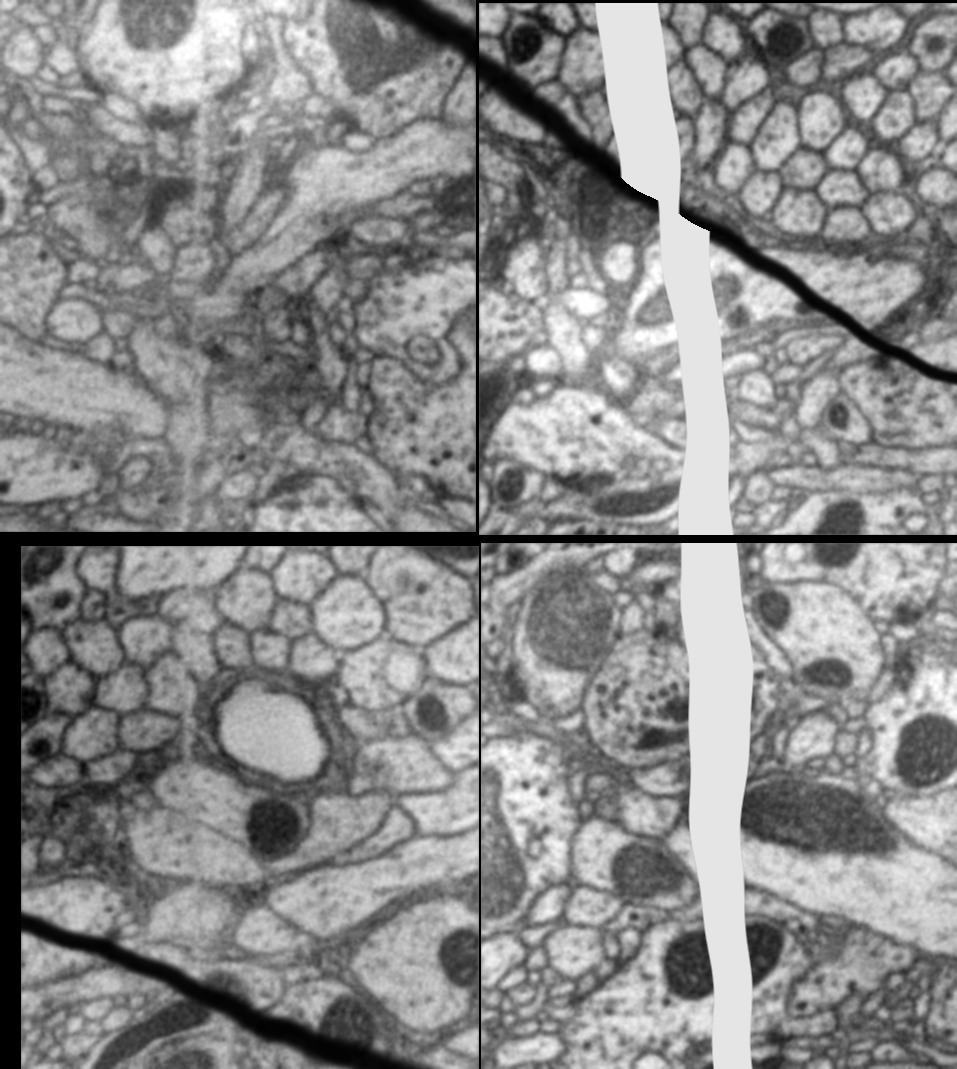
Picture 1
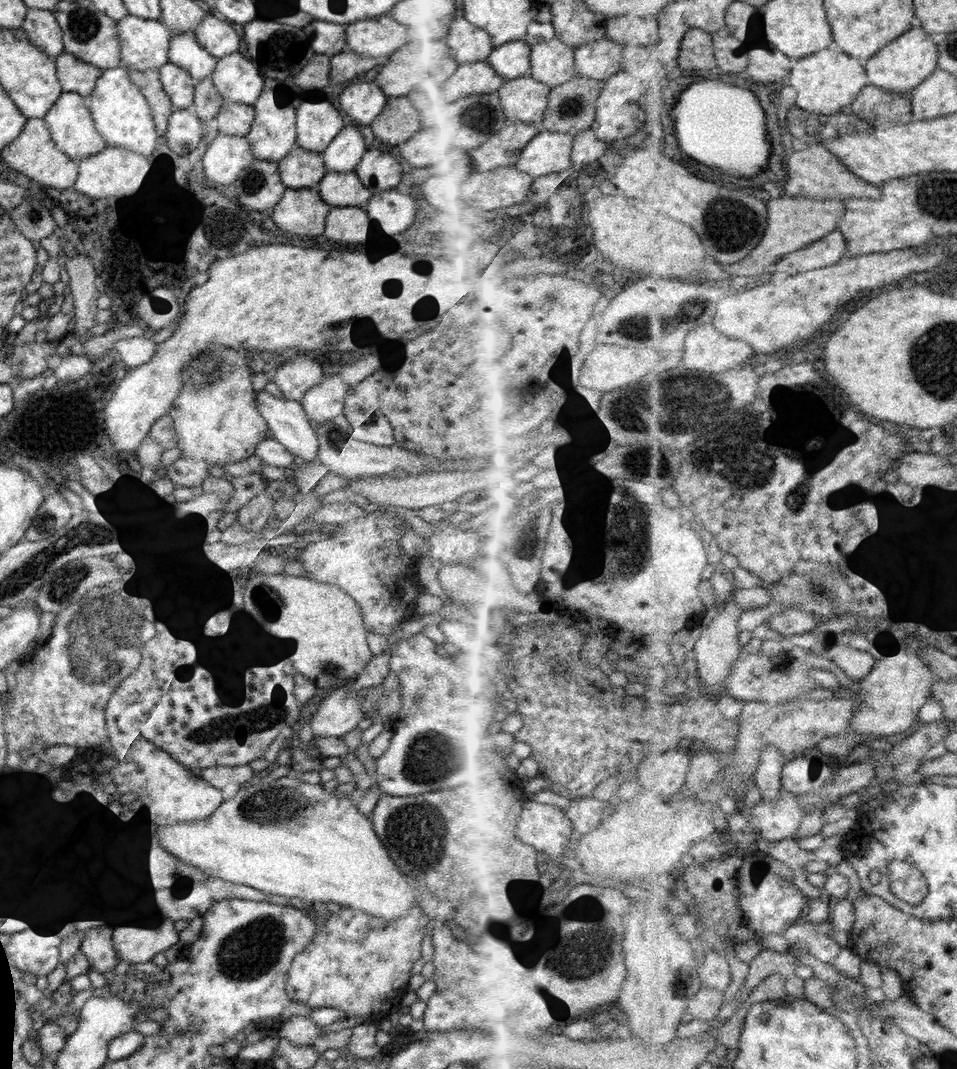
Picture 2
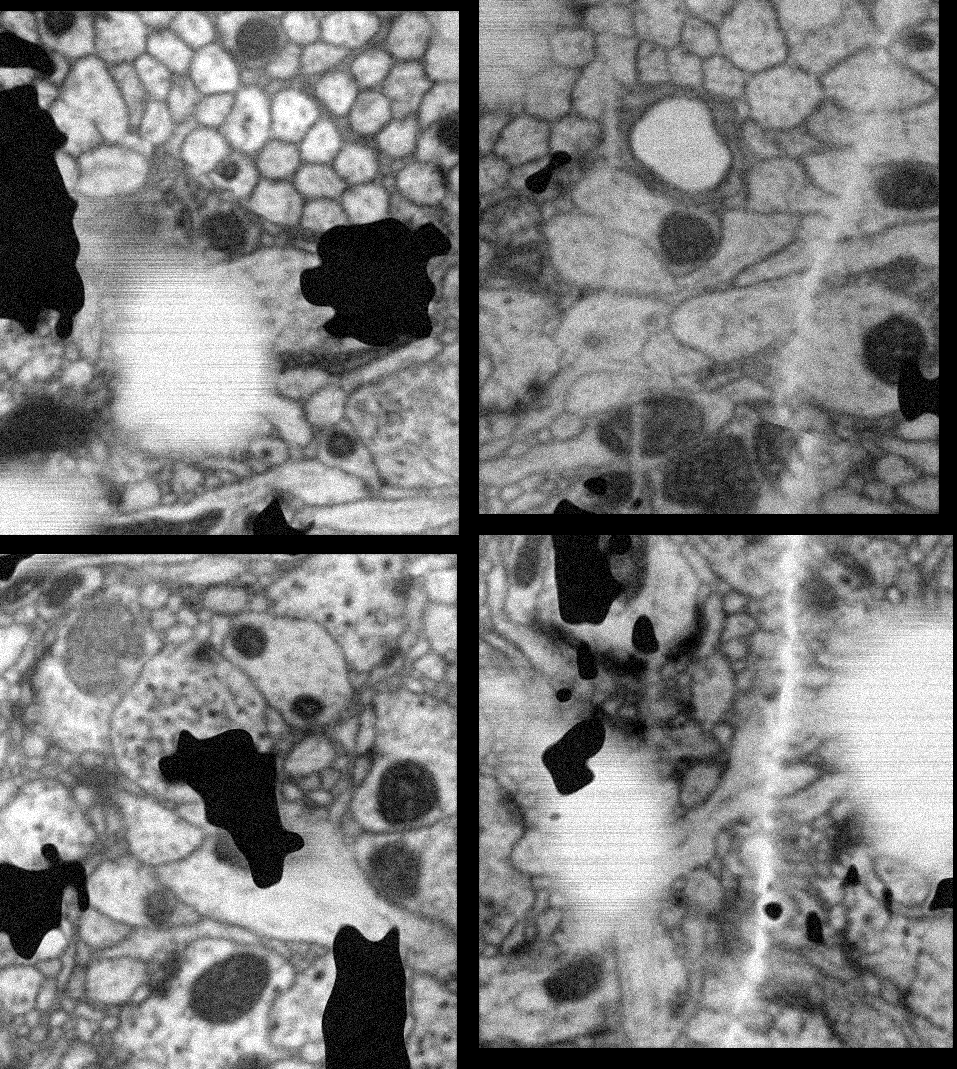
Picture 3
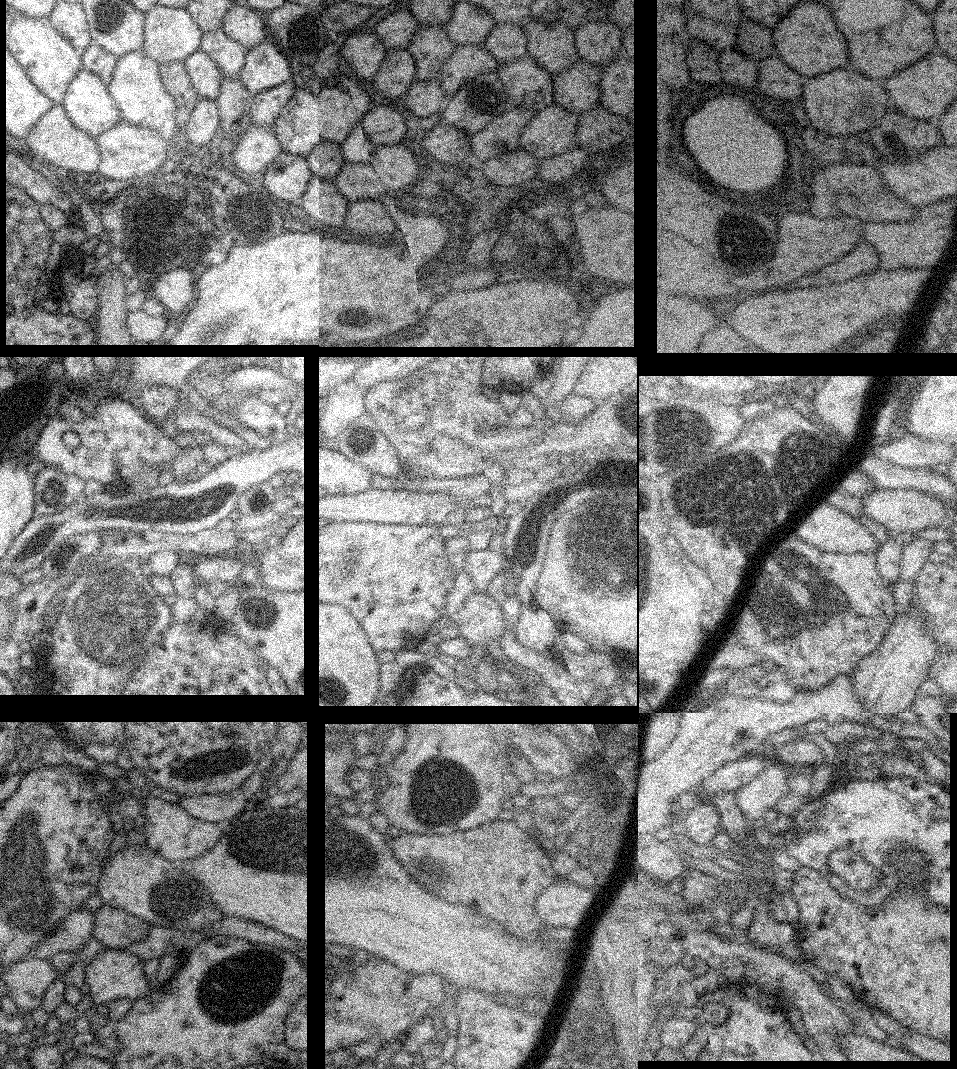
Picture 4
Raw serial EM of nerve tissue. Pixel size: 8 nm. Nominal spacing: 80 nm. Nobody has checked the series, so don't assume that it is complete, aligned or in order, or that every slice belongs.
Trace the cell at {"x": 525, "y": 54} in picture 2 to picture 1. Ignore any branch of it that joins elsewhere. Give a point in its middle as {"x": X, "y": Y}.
{"x": 45, "y": 650}

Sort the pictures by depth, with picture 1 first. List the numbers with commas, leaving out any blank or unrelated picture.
1, 4, 3, 2

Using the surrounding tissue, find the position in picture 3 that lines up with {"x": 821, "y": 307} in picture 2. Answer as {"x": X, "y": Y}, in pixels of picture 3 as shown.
{"x": 781, "y": 319}

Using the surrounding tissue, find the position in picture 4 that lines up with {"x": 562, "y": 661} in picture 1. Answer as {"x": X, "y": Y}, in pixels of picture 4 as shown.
{"x": 109, "y": 660}

